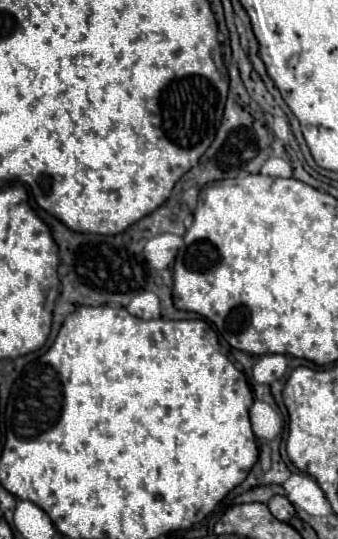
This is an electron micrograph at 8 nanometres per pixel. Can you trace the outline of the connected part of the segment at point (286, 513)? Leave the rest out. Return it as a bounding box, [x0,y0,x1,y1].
[267,496,295,522]

